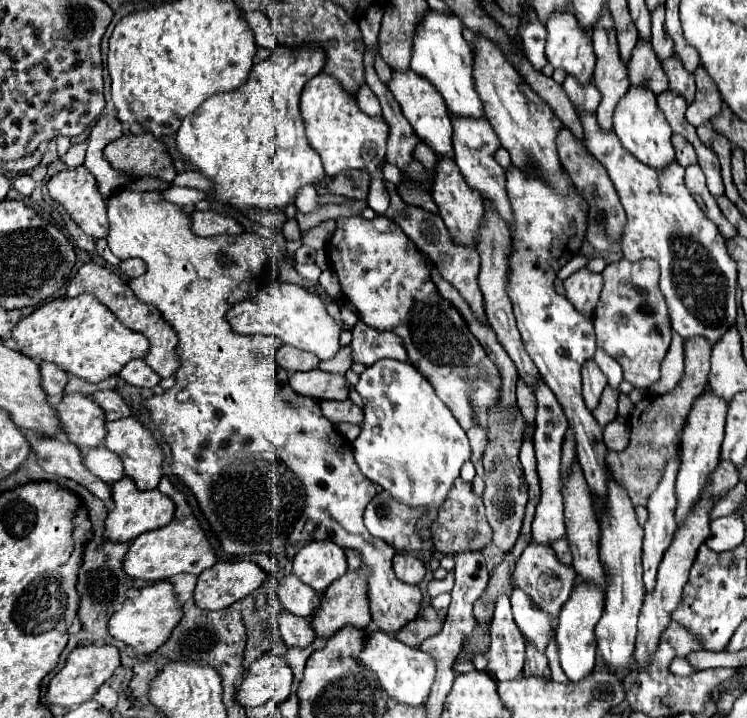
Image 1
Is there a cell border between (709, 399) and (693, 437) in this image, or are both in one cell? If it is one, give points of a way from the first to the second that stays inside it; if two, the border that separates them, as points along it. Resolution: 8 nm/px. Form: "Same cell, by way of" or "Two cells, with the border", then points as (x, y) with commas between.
Same cell, by way of (698, 418)

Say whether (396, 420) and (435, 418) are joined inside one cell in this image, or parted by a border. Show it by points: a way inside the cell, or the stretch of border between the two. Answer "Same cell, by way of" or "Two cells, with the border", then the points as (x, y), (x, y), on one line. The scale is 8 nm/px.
Same cell, by way of (416, 415)

